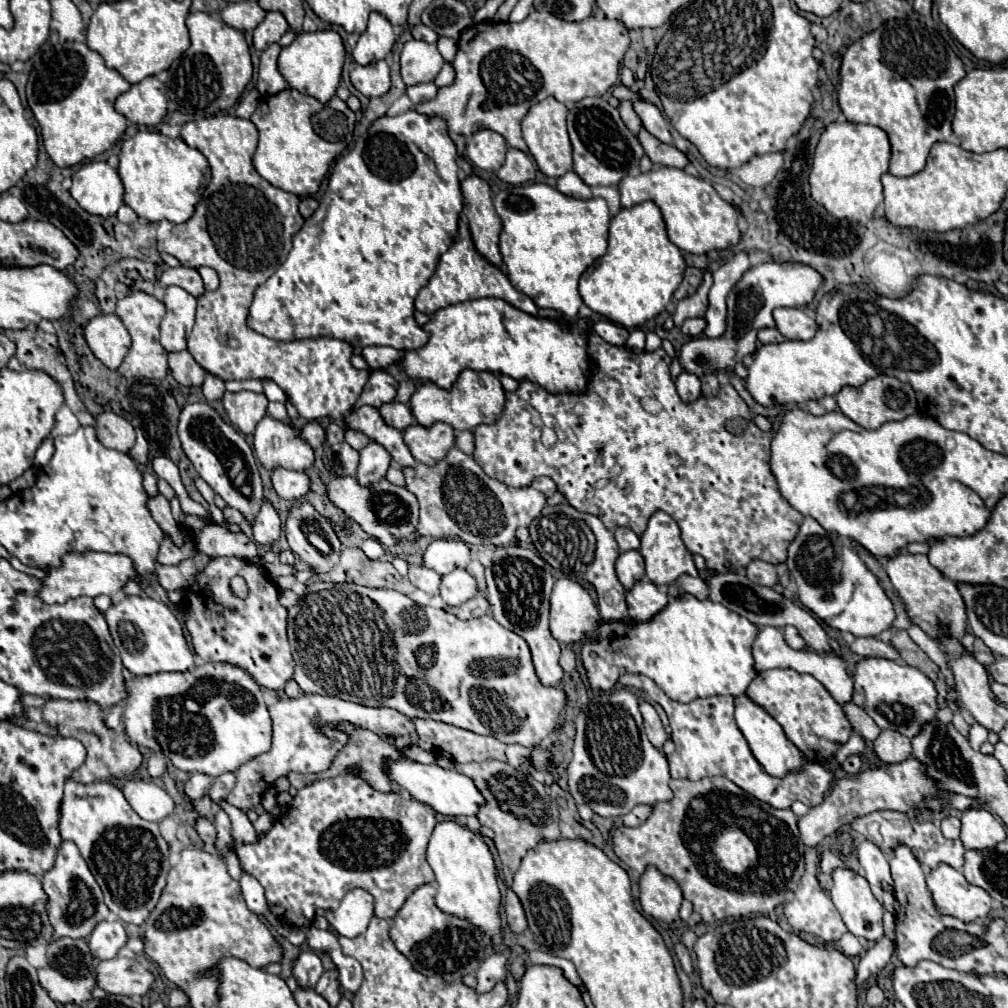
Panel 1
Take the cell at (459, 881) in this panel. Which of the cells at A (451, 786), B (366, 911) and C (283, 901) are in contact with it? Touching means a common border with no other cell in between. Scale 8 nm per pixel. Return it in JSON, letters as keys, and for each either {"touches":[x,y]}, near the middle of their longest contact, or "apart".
{"A":{"touches":[449,817]},"B":"apart","C":{"touches":[426,852]}}

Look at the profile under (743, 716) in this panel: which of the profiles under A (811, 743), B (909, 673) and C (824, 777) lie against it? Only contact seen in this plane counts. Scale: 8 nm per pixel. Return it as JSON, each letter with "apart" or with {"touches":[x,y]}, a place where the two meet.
{"A":{"touches":[779,725]},"B":"apart","C":{"touches":[753,754]}}

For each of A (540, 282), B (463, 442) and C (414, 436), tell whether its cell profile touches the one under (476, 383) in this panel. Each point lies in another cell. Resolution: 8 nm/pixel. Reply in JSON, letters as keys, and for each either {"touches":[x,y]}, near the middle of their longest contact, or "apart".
{"A":"apart","B":{"touches":[464,430]},"C":{"touches":[434,423]}}

